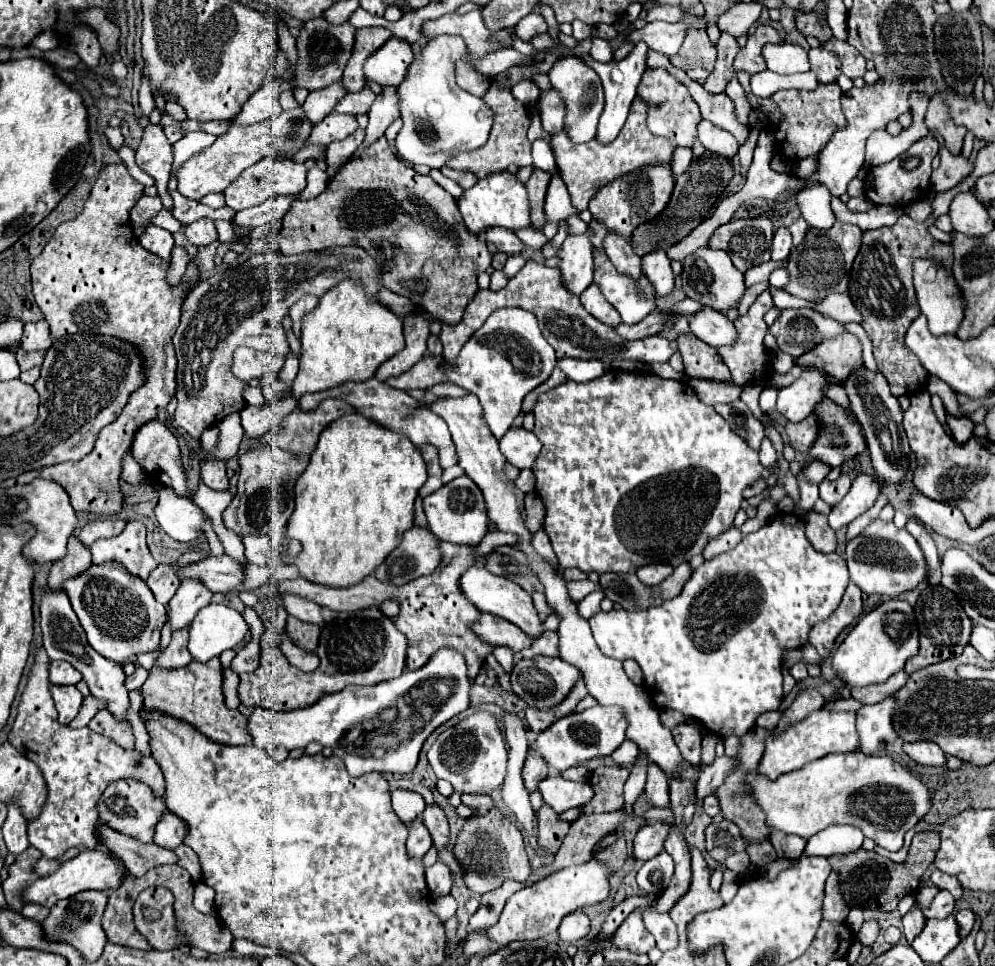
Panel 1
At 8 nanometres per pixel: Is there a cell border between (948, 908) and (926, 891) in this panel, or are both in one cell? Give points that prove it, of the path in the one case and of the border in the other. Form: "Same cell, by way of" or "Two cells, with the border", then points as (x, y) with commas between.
Two cells, with the border (916, 903), (922, 905), (923, 907), (928, 907), (932, 903), (932, 900), (934, 900), (938, 892), (941, 891)

